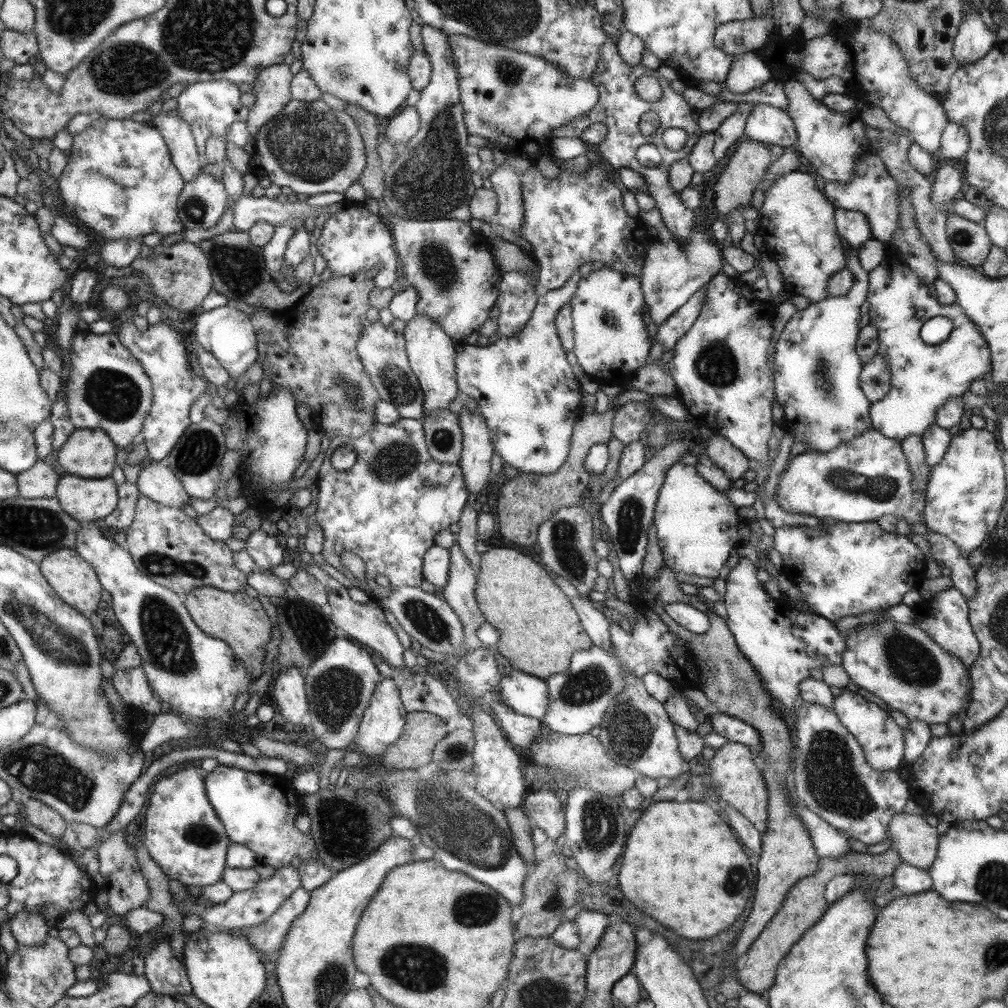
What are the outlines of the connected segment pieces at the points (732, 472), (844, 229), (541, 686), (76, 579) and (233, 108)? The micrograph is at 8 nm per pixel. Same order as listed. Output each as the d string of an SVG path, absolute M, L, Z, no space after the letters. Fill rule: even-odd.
M712 434L708 440L706 454L731 481L742 478L742 475L750 470L750 458L725 436Z
M837 207L836 228L852 249L860 250L871 240L870 224L862 212Z
M513 668L510 673L502 675L497 688L502 702L516 715L543 721L550 701L550 690L545 680Z
M64 548L51 554L43 562L44 575L51 582L51 586L60 594L68 604L80 610L84 614L97 612L102 605L102 594L105 587L99 578L99 572L95 565L86 560L76 548Z
M220 79L186 85L186 88L176 98L177 114L191 127L197 151L202 155L206 152L206 143L210 136L221 136L225 142L228 142L227 129L236 122L246 122L248 119L248 108L242 106L240 96L242 92L238 90L236 84L228 79Z

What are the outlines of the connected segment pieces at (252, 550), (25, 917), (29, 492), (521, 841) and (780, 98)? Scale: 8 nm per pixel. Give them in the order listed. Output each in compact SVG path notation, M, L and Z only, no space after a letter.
M262 529L250 534L246 540L245 549L257 564L258 569L264 572L269 572L284 560L281 537L270 536Z
M36 908L32 911L24 909L10 922L18 944L26 946L46 945L46 941L50 939L51 926L48 925L48 919L42 915L41 909Z
M39 460L34 468L18 475L21 496L31 499L57 497L62 476L64 474L58 474L54 466Z
M504 808L502 810L507 815L508 824L511 825L511 833L514 837L515 848L518 850L523 860L530 866L535 864L534 841L532 841L532 820L519 808Z
M775 78L768 80L760 88L754 88L752 92L746 92L746 94L734 94L725 88L716 96L716 100L737 103L752 102L754 105L768 104L782 110L787 110L788 104L790 104L785 94L784 82Z

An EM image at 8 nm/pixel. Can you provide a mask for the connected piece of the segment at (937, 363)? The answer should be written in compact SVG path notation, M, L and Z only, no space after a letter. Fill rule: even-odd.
M897 255L889 257L889 261L870 270L870 291L868 302L869 322L878 327L878 353L888 361L892 390L881 401L871 403L871 428L878 430L892 440L903 442L910 435L922 436L936 422L936 410L944 407L948 399L963 397L966 390L976 380L983 379L985 374L992 371L992 352L988 342L970 320L967 313L958 303L940 304L933 284L924 284L916 272L905 264ZM935 316L945 316L952 321L952 332L948 340L936 345L927 345L920 338L922 325Z

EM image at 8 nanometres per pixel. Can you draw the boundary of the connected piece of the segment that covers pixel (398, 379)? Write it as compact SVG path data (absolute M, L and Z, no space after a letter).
M380 320L364 325L360 333L360 360L363 361L375 388L383 401L390 401L399 408L401 417L407 419L421 419L424 413L424 393L422 386L418 386L418 377L410 370L410 358L407 356L407 340L402 333L398 333L392 326L386 327Z

